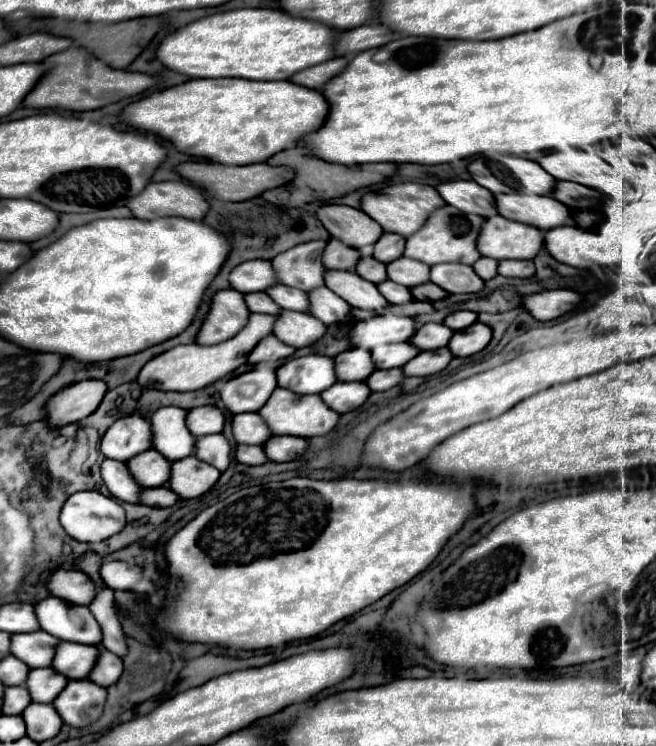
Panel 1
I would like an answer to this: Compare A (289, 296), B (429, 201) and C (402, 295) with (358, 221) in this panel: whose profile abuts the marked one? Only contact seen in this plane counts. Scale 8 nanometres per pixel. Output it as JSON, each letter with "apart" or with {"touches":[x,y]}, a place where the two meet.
{"A":"apart","B":{"touches":[373,219]},"C":"apart"}

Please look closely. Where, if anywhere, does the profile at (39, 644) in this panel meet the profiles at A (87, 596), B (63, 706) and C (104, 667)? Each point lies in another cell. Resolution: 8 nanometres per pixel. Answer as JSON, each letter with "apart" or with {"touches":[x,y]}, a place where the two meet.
{"A":"apart","B":"apart","C":"apart"}

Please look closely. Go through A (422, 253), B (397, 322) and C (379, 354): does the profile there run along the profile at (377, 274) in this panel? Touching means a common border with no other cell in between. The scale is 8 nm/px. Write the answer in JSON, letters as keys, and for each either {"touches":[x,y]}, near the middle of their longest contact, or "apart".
{"A":"apart","B":"apart","C":"apart"}

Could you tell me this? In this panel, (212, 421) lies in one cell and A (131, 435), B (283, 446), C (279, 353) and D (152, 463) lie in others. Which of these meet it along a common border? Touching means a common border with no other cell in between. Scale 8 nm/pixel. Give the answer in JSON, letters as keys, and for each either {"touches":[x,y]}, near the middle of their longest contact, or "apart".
{"A":"apart","B":"apart","C":"apart","D":"apart"}

